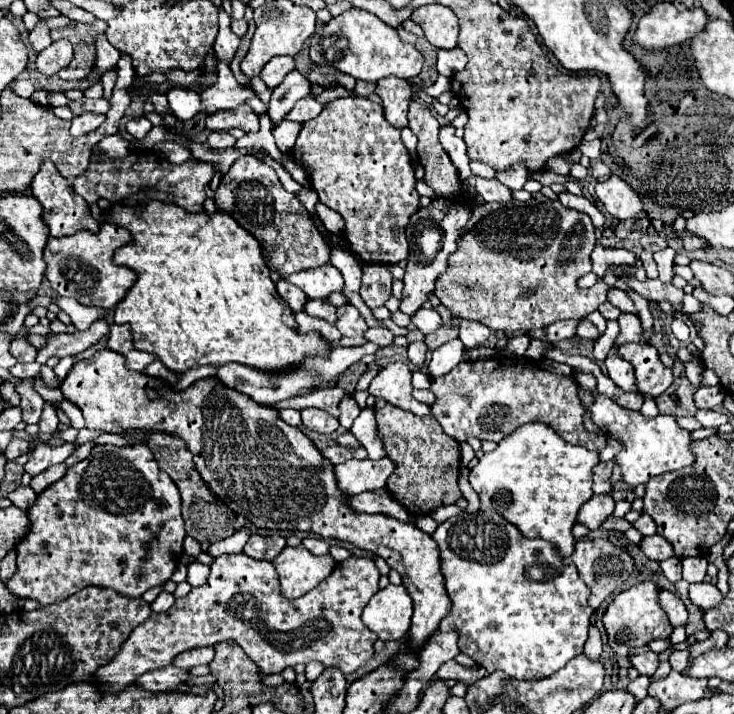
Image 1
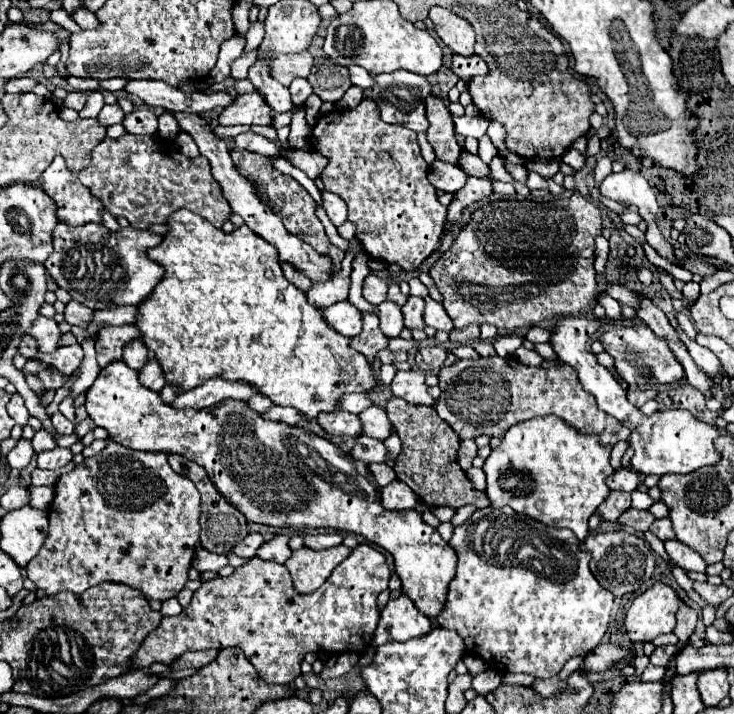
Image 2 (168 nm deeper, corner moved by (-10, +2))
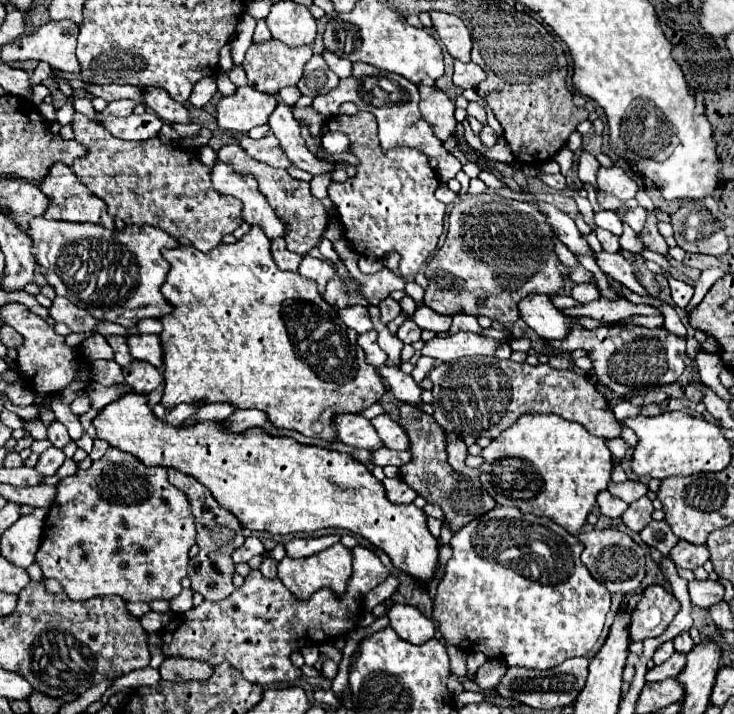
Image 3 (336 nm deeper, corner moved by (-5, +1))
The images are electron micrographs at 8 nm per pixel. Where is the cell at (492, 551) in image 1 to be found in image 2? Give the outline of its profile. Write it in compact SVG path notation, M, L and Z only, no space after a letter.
M486 507L486 509L474 511L472 517L468 517L462 525L454 527L452 539L448 541L450 547L458 555L458 569L456 569L456 577L450 581L448 601L446 601L446 607L442 609L442 613L438 615L438 625L440 627L446 627L446 629L458 631L460 637L464 639L466 651L472 653L472 655L480 655L486 661L486 665L490 669L498 671L500 675L506 675L506 673L528 673L528 675L534 675L536 679L550 679L550 677L554 677L566 665L568 659L582 657L582 655L586 655L588 651L592 651L600 643L602 635L608 629L608 619L610 619L610 611L612 611L612 603L614 603L614 595L608 589L600 587L600 583L594 579L594 575L588 569L590 555L588 553L582 553L578 549L578 543L580 541L576 537L572 539L570 535L572 535L570 529L546 527L546 525L542 525L542 523L526 517L526 515L518 515L510 507L502 507L502 509Z

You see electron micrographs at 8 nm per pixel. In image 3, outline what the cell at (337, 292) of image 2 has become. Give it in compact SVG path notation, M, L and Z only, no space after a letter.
M305 254L301 264L299 264L299 274L315 280L319 284L321 292L325 290L325 284L329 280L329 276L333 276L333 272L335 272L335 268L327 260L315 258L315 256L309 256L309 254Z

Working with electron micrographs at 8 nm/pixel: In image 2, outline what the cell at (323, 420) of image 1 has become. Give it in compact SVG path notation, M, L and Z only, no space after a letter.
M332 411L332 413L320 413L318 419L320 427L330 433L330 435L350 435L350 437L356 437L360 435L360 429L362 429L362 423L358 419L358 415L354 413L348 413L348 411Z

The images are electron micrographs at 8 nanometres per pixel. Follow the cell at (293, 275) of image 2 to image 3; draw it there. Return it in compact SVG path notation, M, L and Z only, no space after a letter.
M275 238L271 242L271 254L273 254L273 258L275 258L275 262L277 262L277 266L281 270L293 270L295 272L297 264L301 262L301 256L297 256L297 254L293 254L293 252L289 252L285 248L285 240L283 238Z

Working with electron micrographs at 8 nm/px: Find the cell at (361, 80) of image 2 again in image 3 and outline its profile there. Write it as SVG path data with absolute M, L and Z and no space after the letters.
M323 50L323 52L321 52L321 56L325 58L327 66L329 66L329 68L339 76L339 78L349 76L349 72L351 72L351 62L349 62L349 60L339 58L339 56L335 56L335 54L333 54L333 52L329 52L329 50Z

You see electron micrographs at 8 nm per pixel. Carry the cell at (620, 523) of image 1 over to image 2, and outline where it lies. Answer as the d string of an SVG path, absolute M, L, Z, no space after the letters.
M630 507L628 511L624 511L624 513L620 515L620 519L618 519L620 525L632 527L632 529L638 531L638 533L648 531L648 527L652 525L652 521L654 521L654 517L652 517L648 511L638 511L638 509L632 509L632 507Z

